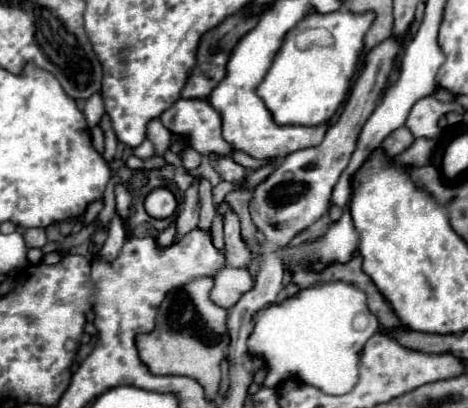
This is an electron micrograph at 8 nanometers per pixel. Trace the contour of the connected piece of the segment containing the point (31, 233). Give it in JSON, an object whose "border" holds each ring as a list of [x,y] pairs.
{"border":[[[27,229],[25,241],[27,241],[27,247],[43,247],[47,243],[47,237],[43,229]]]}

